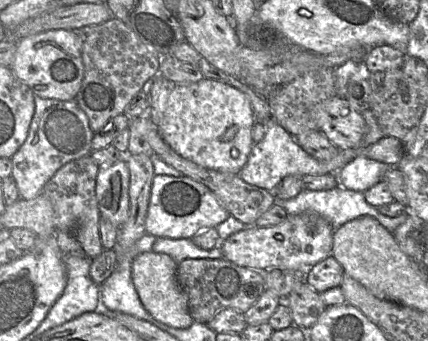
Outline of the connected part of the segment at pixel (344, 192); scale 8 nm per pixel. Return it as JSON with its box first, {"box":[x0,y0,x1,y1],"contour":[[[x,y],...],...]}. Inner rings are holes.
{"box":[274,185,408,234],"contour":[[[340,185],[330,190],[321,191],[302,189],[302,191],[295,197],[287,200],[275,197],[274,204],[282,206],[288,215],[297,215],[304,212],[316,212],[322,218],[324,218],[334,230],[350,220],[359,218],[361,216],[371,216],[375,218],[385,229],[393,234],[395,229],[399,225],[403,224],[408,216],[405,213],[397,217],[385,216],[378,211],[378,208],[367,203],[362,192],[349,190]]]}

